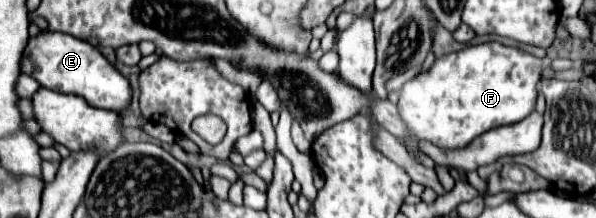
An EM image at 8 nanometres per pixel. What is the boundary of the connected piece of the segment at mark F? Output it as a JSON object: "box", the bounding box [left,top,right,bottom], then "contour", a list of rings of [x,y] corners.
{"box":[399,41,543,149],"contour":[[[495,41],[467,47],[437,59],[427,73],[407,81],[401,89],[399,113],[415,137],[437,143],[437,147],[443,147],[443,149],[461,149],[489,129],[495,129],[501,125],[513,125],[515,121],[521,121],[523,117],[527,117],[535,109],[541,69],[543,69],[543,61],[539,57],[533,57],[517,47],[507,47]]]}

